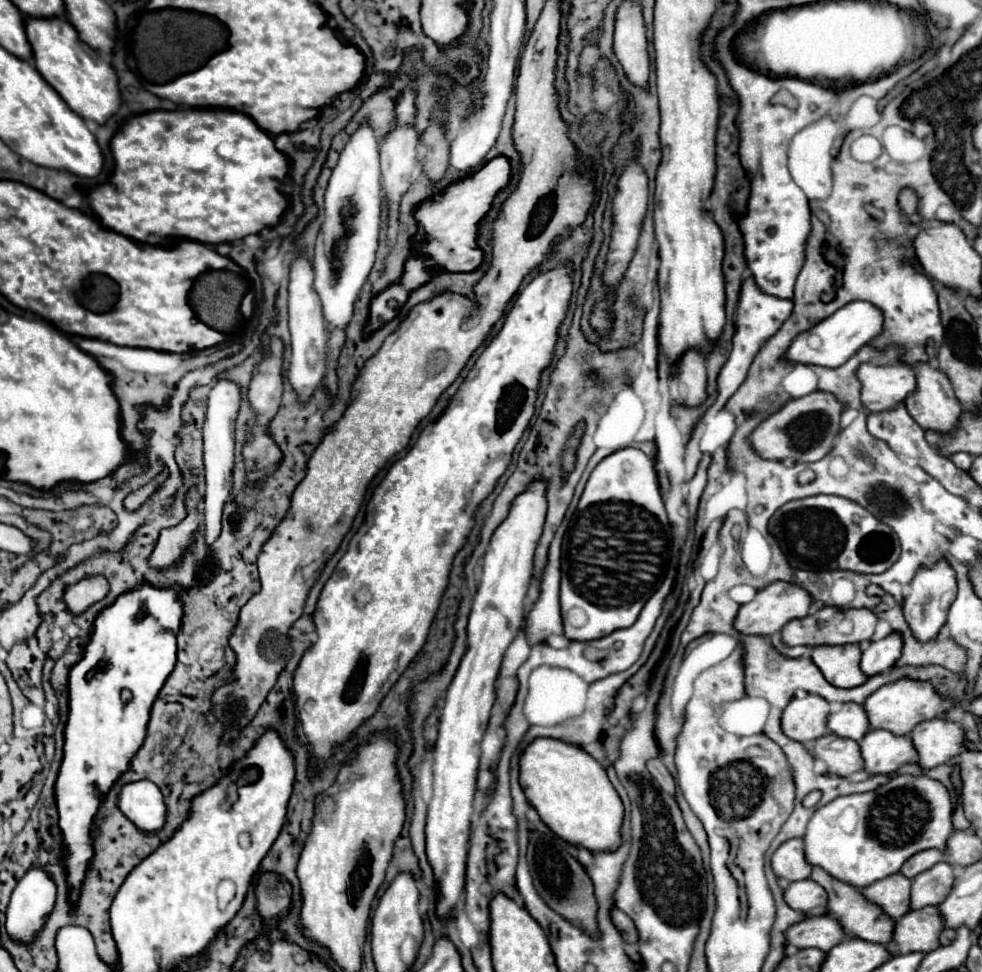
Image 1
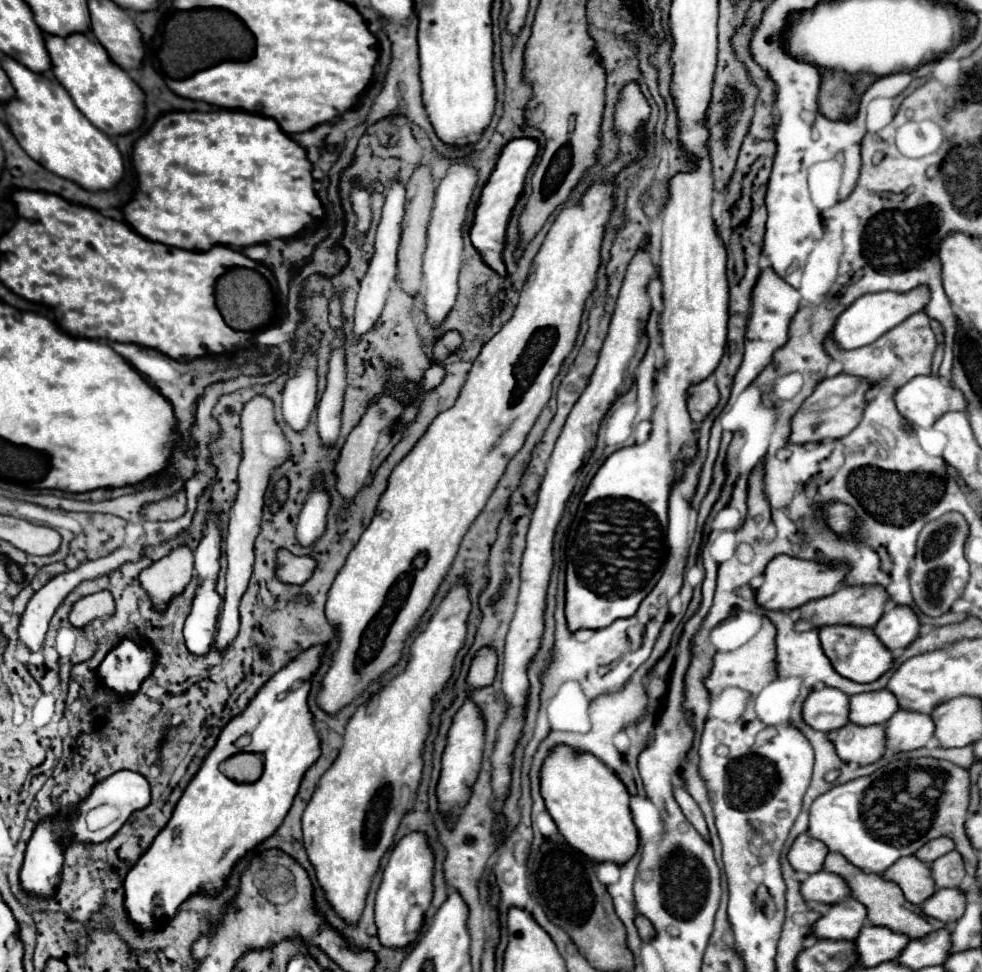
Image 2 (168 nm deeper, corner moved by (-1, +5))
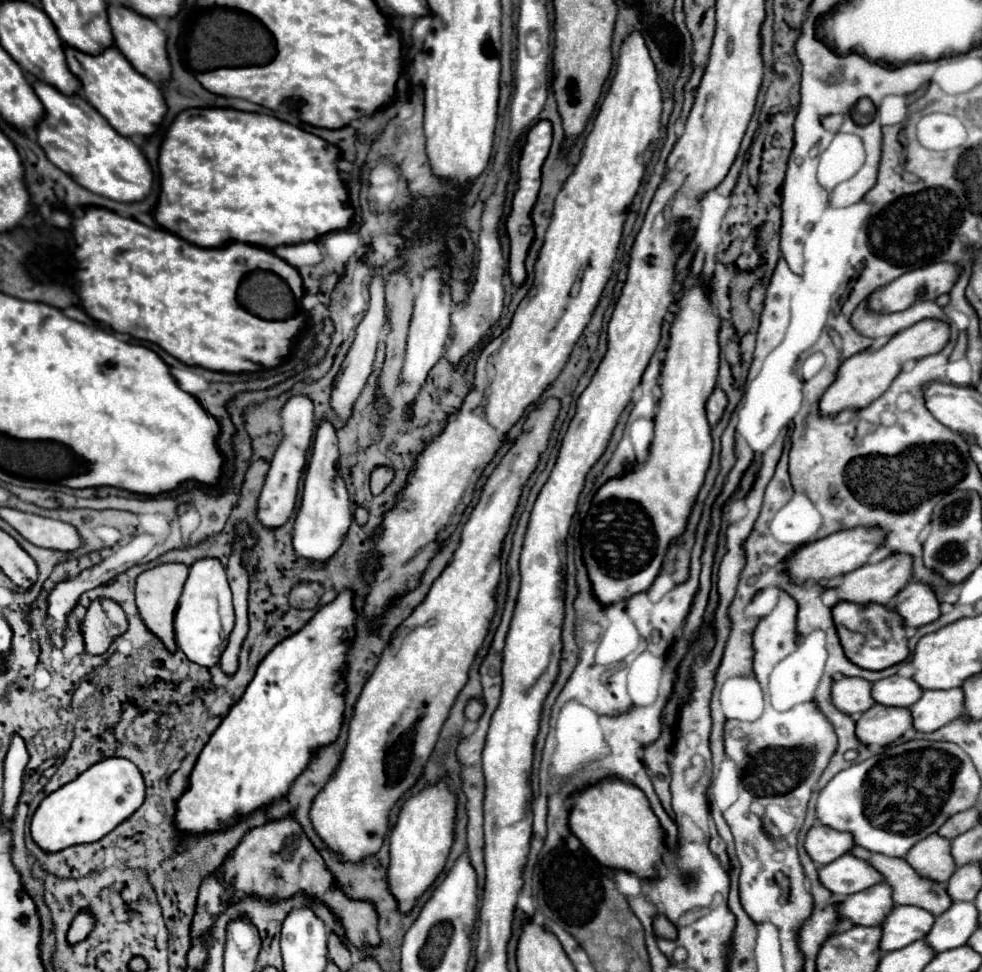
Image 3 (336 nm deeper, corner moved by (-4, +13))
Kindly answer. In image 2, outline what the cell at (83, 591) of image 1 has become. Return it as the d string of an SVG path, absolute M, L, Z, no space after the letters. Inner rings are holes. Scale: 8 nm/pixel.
M100 590L96 594L84 596L78 602L74 602L70 610L70 622L74 626L86 626L88 622L110 616L114 612L114 598L108 590Z

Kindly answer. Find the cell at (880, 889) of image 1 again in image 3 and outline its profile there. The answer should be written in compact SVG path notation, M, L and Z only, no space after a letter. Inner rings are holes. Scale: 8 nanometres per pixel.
M931 834L925 840L921 840L919 844L915 844L915 848L911 848L911 852L905 856L905 860L921 876L927 876L927 878L943 882L943 884L957 870L957 864L951 856L951 840L943 838L939 834Z

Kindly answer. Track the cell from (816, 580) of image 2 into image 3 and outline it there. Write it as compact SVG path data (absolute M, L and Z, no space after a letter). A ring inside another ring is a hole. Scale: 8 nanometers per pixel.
M855 526L849 530L839 530L833 532L821 540L815 540L811 544L807 544L807 548L799 548L799 552L793 552L785 562L787 562L787 572L791 572L791 576L795 576L797 584L803 584L807 580L829 580L833 576L839 574L847 574L853 572L855 568L863 566L867 562L867 558L883 546L885 542L885 530L881 526Z

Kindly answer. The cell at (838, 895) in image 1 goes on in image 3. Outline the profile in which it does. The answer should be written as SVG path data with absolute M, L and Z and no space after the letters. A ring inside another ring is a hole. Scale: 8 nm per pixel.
M855 846L851 852L853 852L855 856L859 856L859 858L869 860L869 862L885 876L885 882L893 888L893 900L895 900L895 904L913 904L913 906L919 906L919 908L929 910L929 912L935 914L935 916L943 914L943 912L953 904L953 900L951 900L949 894L947 894L947 888L945 888L941 882L935 882L935 880L925 878L925 876L919 876L919 874L915 872L915 868L911 868L911 866L907 864L905 858L891 858L891 856L867 852L865 848L859 848L859 846Z

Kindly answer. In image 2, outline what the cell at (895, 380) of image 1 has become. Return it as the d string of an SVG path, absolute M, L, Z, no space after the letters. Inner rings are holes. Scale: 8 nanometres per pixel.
M916 376L894 392L894 404L898 412L920 428L932 428L932 424L952 408L966 410L964 398L956 388L944 386L934 376Z

